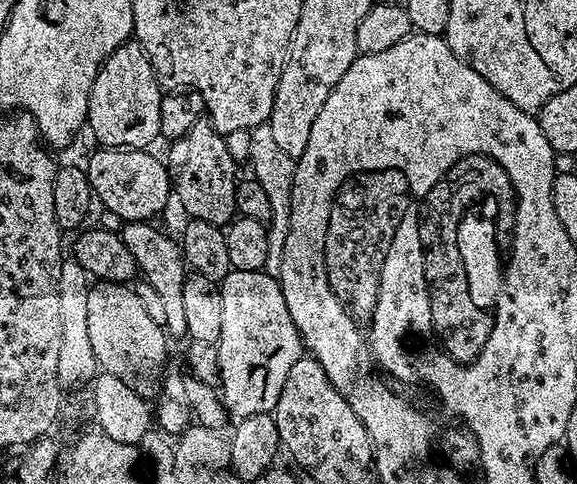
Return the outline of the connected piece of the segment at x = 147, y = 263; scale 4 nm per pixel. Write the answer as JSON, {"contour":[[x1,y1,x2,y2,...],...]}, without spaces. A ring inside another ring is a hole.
{"contour":[[126,221,122,224,119,236,121,241,131,253,131,259,135,259,138,274,143,278,144,284,157,292,159,299,163,302,163,322,168,336,182,337,186,336,186,320,183,319,183,283,187,276,187,266,184,257,181,256,181,250,178,242,173,241,165,233,160,233,156,229,156,224,145,221]]}

